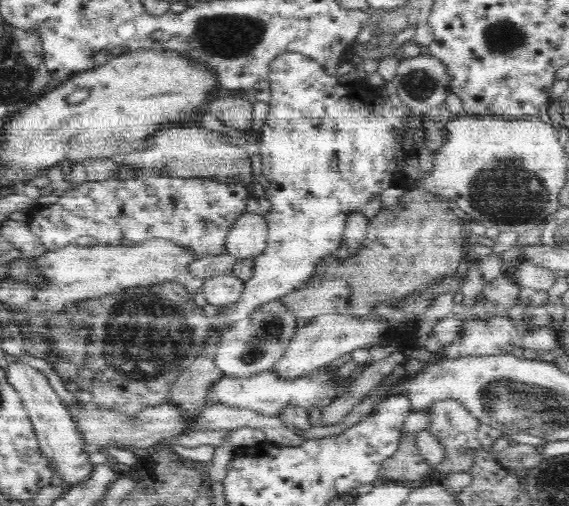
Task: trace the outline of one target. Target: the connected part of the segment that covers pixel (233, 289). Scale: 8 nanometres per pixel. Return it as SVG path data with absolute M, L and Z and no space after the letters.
M230 273L205 279L200 292L210 305L223 307L236 303L244 288L245 282Z

